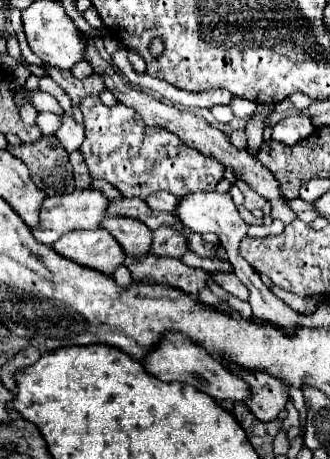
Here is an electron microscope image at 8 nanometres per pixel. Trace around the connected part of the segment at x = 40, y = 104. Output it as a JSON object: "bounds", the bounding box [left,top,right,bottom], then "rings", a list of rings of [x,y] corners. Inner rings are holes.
{"bounds":[27,89,64,115],"rings":[[[36,89],[35,91],[28,92],[27,96],[38,112],[52,112],[56,115],[64,112],[58,101],[48,92]]]}

